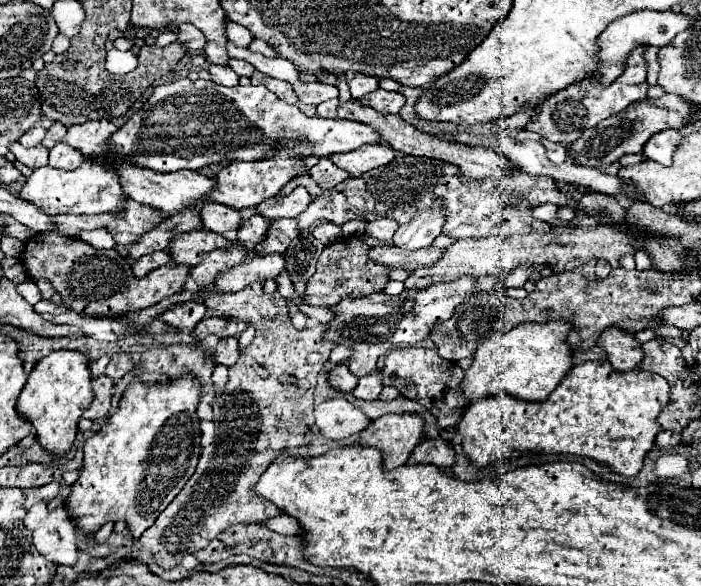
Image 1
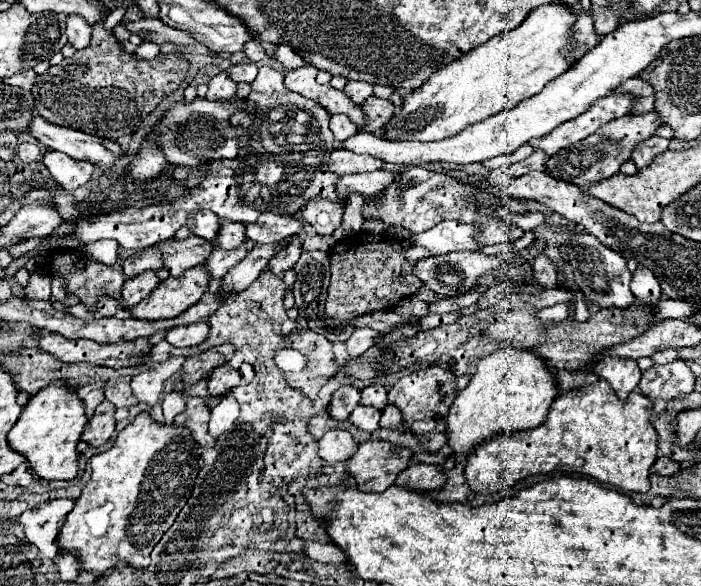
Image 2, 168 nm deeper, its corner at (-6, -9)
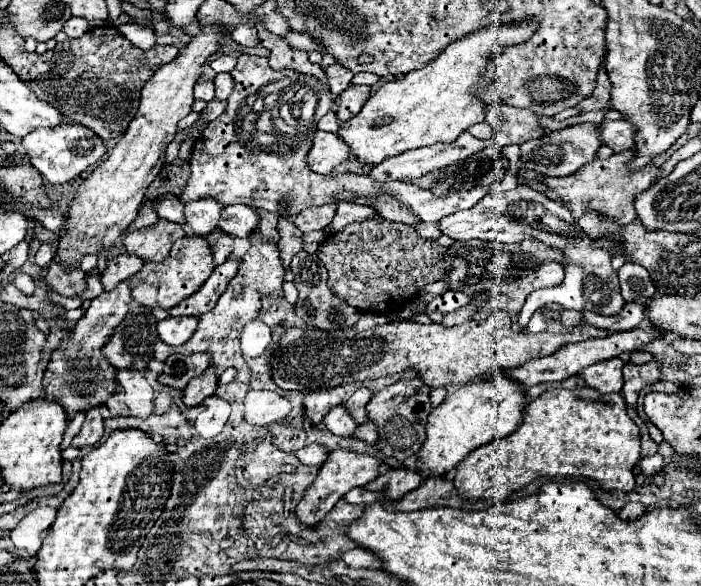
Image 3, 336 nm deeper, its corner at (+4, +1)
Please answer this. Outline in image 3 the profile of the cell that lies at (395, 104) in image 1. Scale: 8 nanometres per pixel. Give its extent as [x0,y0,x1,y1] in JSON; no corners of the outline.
[336,84,370,122]

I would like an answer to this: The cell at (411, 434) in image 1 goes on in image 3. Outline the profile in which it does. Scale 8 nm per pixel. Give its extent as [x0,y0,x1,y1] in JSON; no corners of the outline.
[296,450,380,526]

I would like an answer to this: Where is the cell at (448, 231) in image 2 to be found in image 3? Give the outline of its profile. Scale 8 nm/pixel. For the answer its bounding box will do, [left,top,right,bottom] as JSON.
[440,184,624,328]

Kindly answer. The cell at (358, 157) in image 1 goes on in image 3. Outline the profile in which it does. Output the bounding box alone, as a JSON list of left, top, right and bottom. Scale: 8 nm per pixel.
[306,132,350,174]

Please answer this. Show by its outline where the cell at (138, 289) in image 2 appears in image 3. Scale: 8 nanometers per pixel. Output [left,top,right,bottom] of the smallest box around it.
[42,282,132,420]

